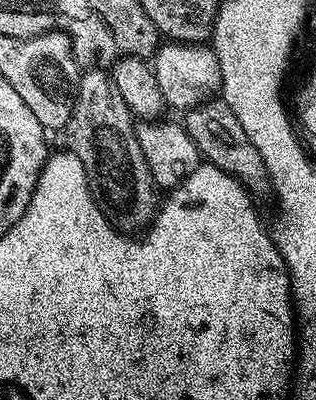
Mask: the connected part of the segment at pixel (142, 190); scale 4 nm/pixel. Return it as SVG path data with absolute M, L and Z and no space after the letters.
M103 68L84 69L75 94L75 110L65 127L65 146L81 160L96 204L112 226L124 232L142 231L161 205L161 191L155 185L153 172L149 172L149 164L145 164L141 144L137 144L136 125L136 119L125 100L121 100L121 92L117 92L110 73Z

